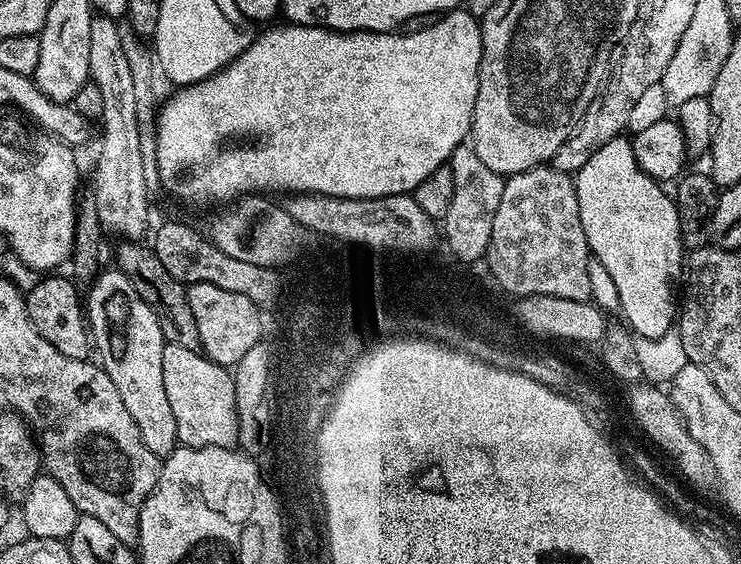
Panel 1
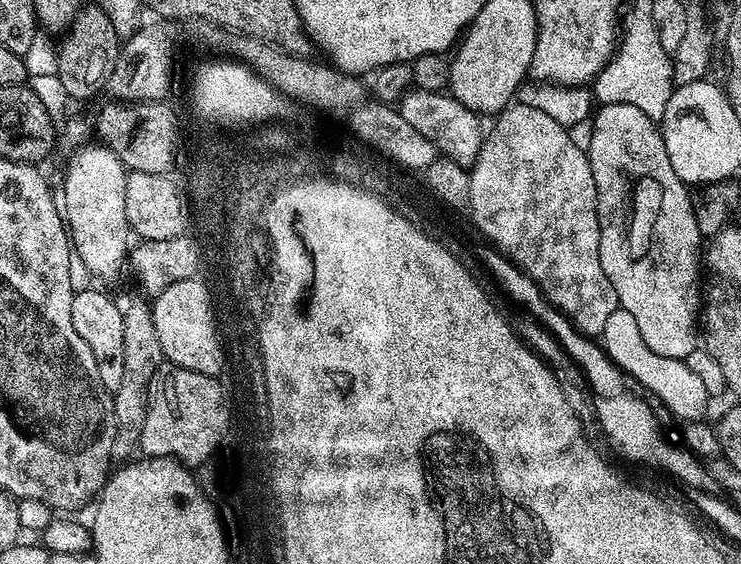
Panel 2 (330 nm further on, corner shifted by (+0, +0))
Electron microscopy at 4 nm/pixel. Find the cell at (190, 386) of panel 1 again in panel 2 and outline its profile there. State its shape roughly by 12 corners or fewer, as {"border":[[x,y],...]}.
{"border":[[161,364],[145,457],[211,461],[234,420],[215,376]]}

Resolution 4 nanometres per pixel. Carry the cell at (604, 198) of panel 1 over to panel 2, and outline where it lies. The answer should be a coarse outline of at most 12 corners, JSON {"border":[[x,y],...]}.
{"border":[[638,106],[586,143],[600,261],[646,346],[698,348],[702,237]]}

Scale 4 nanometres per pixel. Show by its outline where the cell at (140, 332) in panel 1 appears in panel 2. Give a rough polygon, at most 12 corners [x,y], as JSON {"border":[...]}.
{"border":[[83,147],[64,176],[77,261],[116,280],[130,256],[123,162]]}

